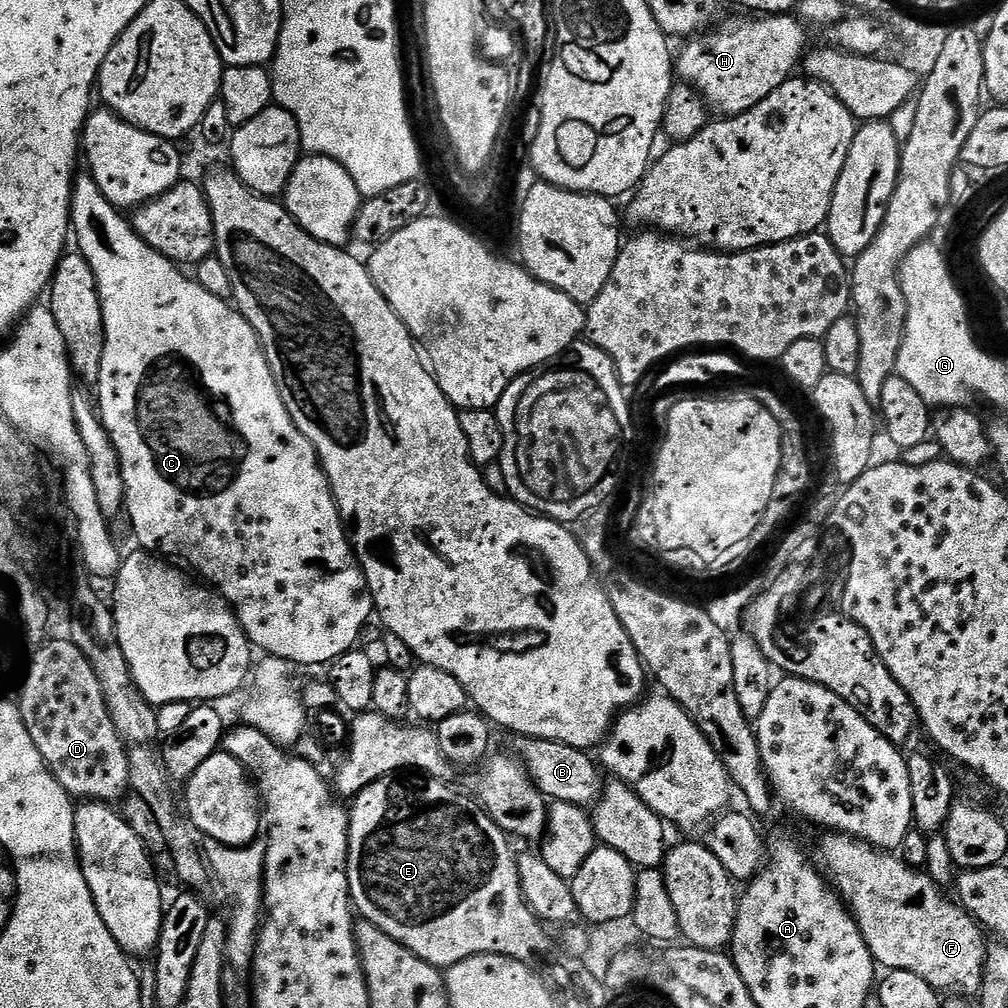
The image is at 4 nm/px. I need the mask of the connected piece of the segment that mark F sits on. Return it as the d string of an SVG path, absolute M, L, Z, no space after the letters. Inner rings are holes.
M828 830L823 835L816 844L815 863L822 869L829 885L847 904L848 911L856 920L858 930L877 965L881 969L894 972L910 970L918 974L918 978L926 978L932 988L944 994L979 993L984 987L986 943L984 944L985 933L975 916L965 911L955 899L947 900L940 893L943 892L941 885L936 884L927 871L907 864L899 855L876 848L873 844L867 844L864 840L858 840L844 832Z

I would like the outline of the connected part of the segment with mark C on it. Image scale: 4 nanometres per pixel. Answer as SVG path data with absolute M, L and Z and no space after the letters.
M80 174L75 177L72 186L70 232L74 237L74 244L76 240L75 247L86 258L86 262L90 262L90 270L94 270L94 278L98 282L104 323L98 411L100 421L112 439L112 445L120 459L124 506L126 516L132 519L132 532L140 543L137 545L145 552L159 554L169 561L179 562L185 569L195 573L201 581L215 586L224 597L224 601L236 613L242 630L248 635L248 641L259 651L261 648L261 653L287 660L292 666L331 665L332 661L337 660L342 654L357 647L359 640L356 639L363 634L368 619L373 619L374 616L372 595L364 571L356 561L356 553L352 551L350 537L340 519L340 511L336 509L336 499L332 496L332 488L328 485L328 478L320 466L320 457L317 456L314 446L300 433L298 426L294 426L278 394L274 374L266 362L266 354L262 350L260 339L256 337L256 331L229 301L210 294L210 290L203 288L199 280L189 273L188 277L183 267L177 266L161 252L150 247L136 233L129 217L121 209L115 208L106 198L106 194L102 194L102 190L98 190L91 175Z

